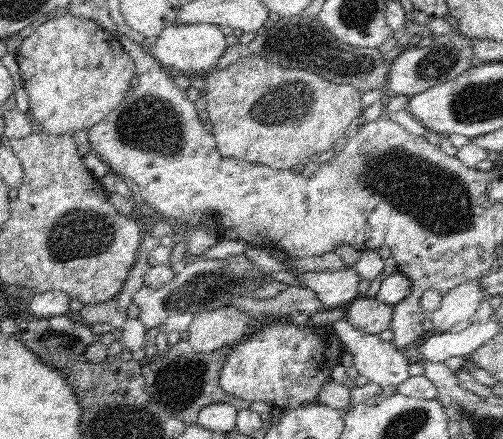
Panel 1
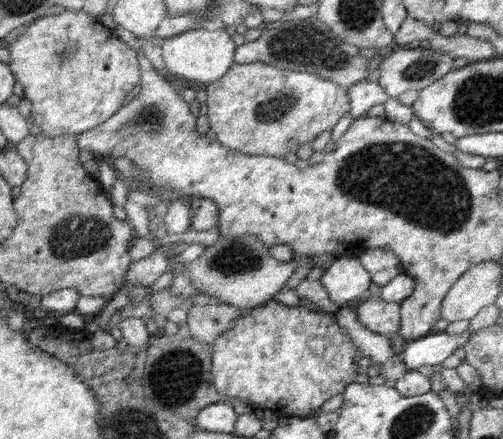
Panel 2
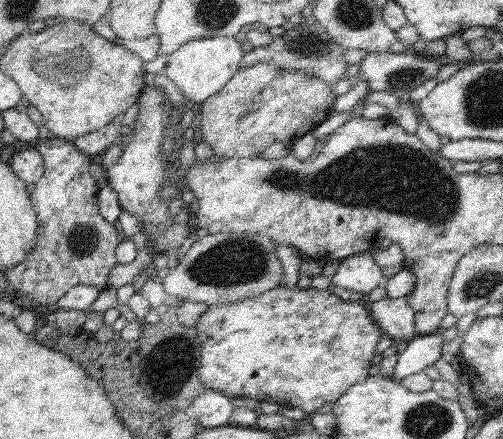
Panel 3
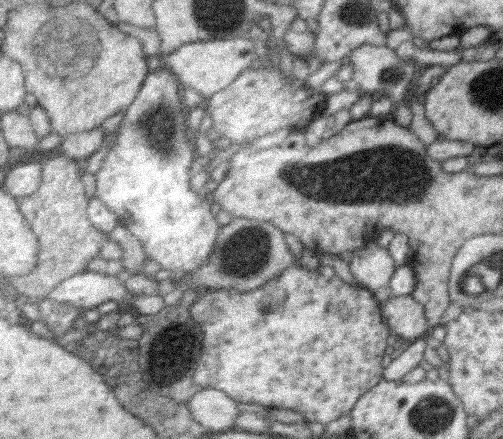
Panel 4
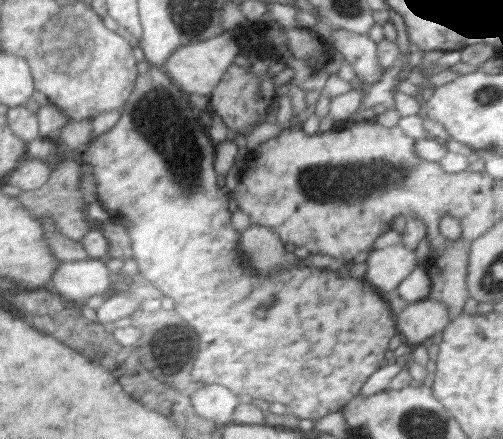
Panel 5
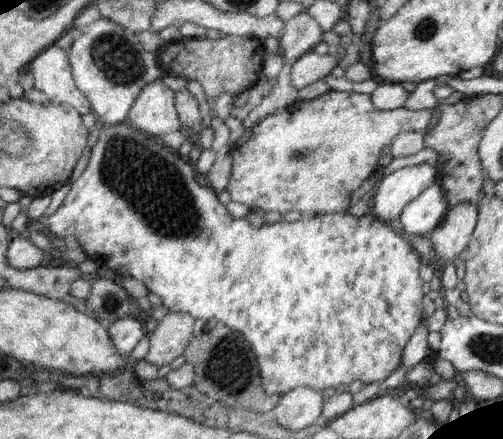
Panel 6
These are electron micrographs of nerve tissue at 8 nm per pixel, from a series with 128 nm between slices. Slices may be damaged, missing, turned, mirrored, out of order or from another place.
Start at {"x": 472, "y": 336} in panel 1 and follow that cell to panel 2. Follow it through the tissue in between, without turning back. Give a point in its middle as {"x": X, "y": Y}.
{"x": 433, "y": 350}

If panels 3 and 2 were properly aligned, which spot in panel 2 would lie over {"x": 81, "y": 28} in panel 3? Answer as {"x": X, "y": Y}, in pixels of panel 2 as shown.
{"x": 84, "y": 16}

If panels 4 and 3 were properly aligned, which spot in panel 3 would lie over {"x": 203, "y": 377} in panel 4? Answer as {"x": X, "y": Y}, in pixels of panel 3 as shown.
{"x": 204, "y": 377}

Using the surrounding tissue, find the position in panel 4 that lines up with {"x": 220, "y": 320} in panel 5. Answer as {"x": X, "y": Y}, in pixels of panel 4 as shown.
{"x": 223, "y": 314}

